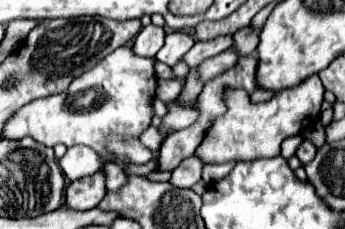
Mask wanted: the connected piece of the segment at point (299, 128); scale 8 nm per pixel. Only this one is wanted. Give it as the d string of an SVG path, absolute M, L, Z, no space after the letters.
M314 74L302 84L294 88L286 88L276 92L266 102L250 102L246 92L242 90L226 90L228 112L218 118L212 128L206 132L202 144L196 150L196 156L204 160L204 164L228 162L228 160L258 160L258 158L274 158L280 154L280 142L290 136L302 136L312 122L320 116L322 104L322 82Z

